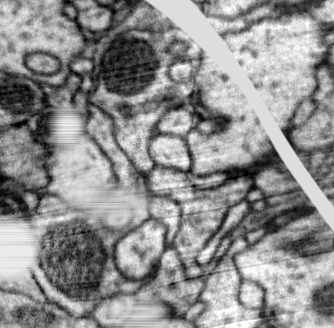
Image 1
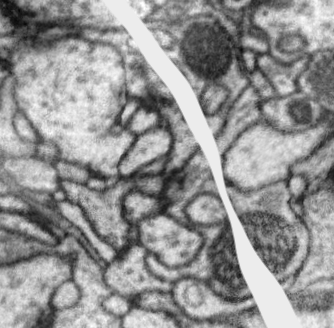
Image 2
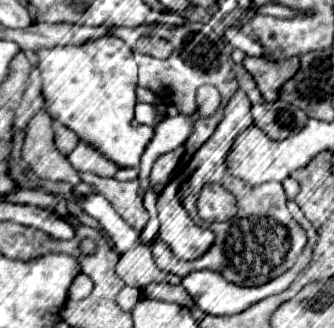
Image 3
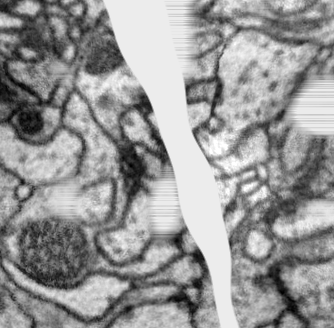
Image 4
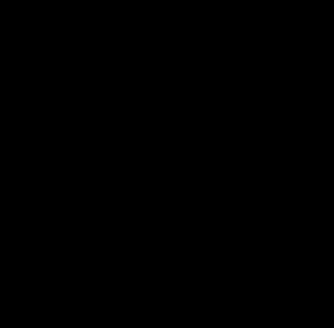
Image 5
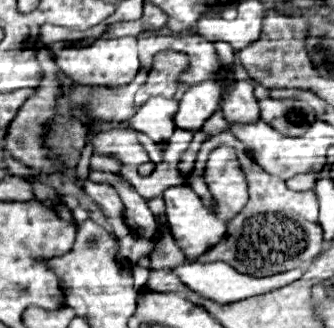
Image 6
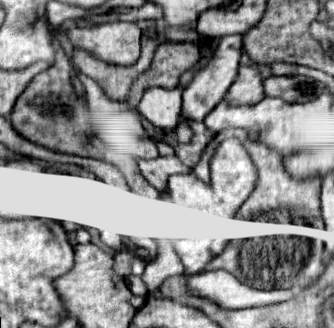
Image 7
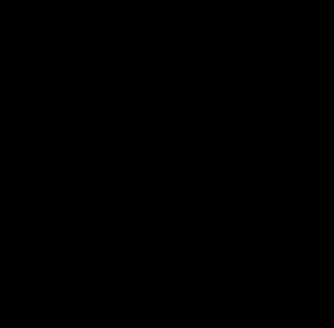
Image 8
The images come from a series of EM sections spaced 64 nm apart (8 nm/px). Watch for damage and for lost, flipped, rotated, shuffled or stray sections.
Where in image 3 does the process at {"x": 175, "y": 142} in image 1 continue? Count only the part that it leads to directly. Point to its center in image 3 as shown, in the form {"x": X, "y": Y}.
{"x": 173, "y": 132}

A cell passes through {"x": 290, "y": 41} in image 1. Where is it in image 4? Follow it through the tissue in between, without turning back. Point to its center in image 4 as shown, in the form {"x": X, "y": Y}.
{"x": 260, "y": 80}

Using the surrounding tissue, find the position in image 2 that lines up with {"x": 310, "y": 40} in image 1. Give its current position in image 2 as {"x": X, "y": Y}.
{"x": 12, "y": 50}

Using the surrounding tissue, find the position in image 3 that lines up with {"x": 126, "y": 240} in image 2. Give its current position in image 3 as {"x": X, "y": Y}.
{"x": 143, "y": 232}

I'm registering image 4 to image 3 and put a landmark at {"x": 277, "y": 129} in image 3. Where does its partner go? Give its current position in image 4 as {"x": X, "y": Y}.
{"x": 43, "y": 132}

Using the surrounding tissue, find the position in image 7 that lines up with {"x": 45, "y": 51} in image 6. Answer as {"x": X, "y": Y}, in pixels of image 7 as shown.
{"x": 50, "y": 27}

